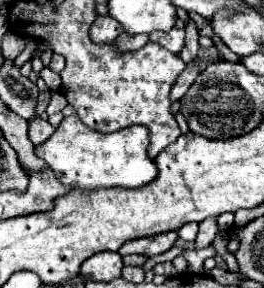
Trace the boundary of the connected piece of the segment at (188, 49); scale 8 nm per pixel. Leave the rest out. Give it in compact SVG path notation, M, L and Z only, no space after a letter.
M188 21L186 23L186 45L184 45L184 49L180 51L180 59L182 61L186 61L186 63L190 63L194 57L196 57L196 53L198 53L198 31L196 31L196 25L194 25L194 21Z

